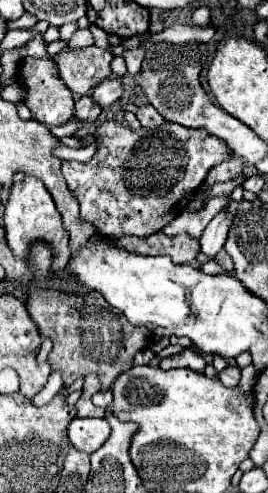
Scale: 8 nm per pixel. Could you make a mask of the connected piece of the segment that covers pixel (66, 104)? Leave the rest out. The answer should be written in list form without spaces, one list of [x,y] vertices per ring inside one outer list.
[[[26,58],[18,64],[16,80],[24,86],[26,96],[24,102],[32,110],[34,120],[46,124],[46,126],[60,126],[72,120],[74,114],[74,94],[66,88],[66,84],[58,78],[58,72],[54,68],[52,60],[36,60],[36,58]]]

